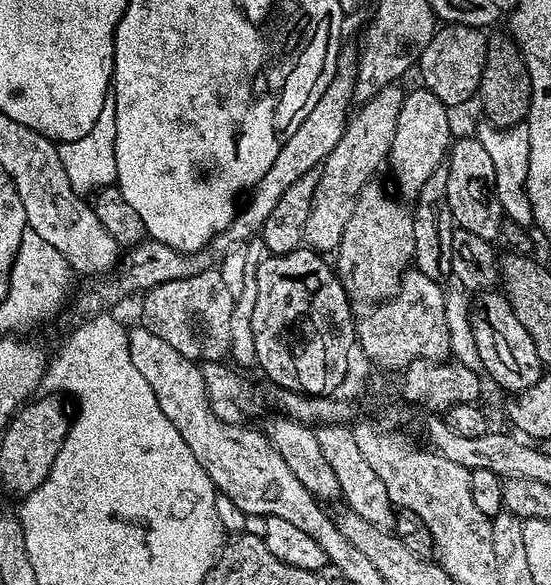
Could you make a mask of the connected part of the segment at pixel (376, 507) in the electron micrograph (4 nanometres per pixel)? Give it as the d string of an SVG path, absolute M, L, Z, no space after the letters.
M331 424L318 426L316 432L319 437L319 449L323 449L323 457L327 457L327 462L331 465L336 480L339 481L344 506L350 511L359 513L363 521L371 521L371 525L392 528L395 523L395 508L387 497L387 485L379 481L375 469L371 469L371 464L363 458L352 430L345 425Z

